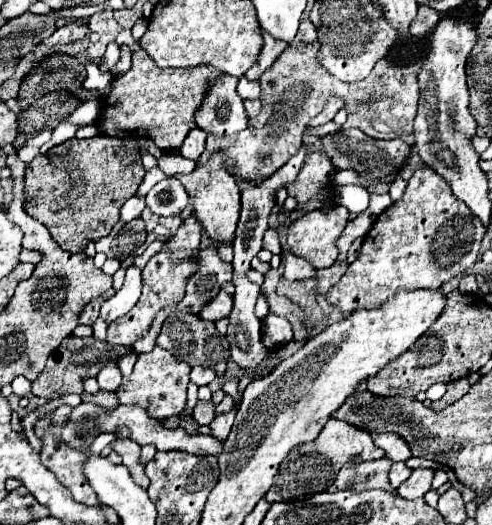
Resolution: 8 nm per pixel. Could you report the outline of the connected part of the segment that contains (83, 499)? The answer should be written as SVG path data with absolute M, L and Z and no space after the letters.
M59 406L53 414L53 422L55 428L51 434L45 436L43 440L43 448L41 448L41 462L47 470L51 470L57 480L73 494L73 498L81 504L89 504L95 506L99 504L95 490L89 486L89 482L85 482L85 474L81 470L81 462L85 462L85 454L69 450L61 440L61 428L69 418L71 408L69 406Z

